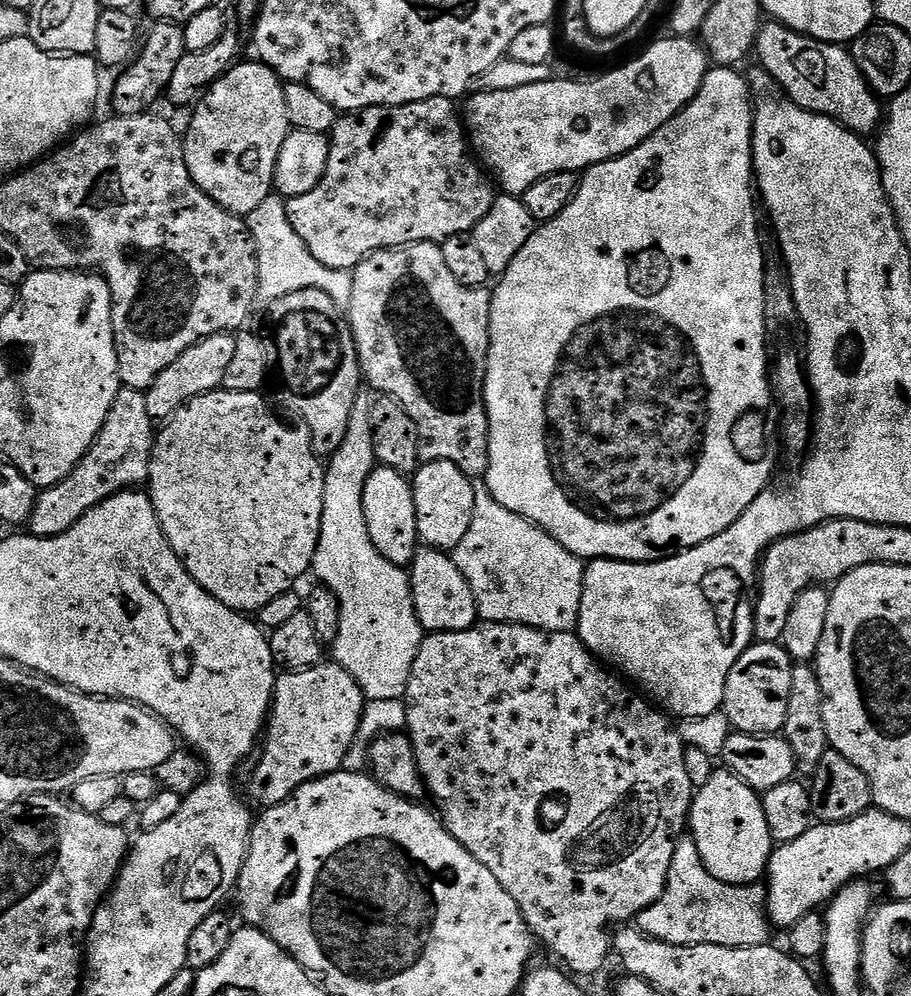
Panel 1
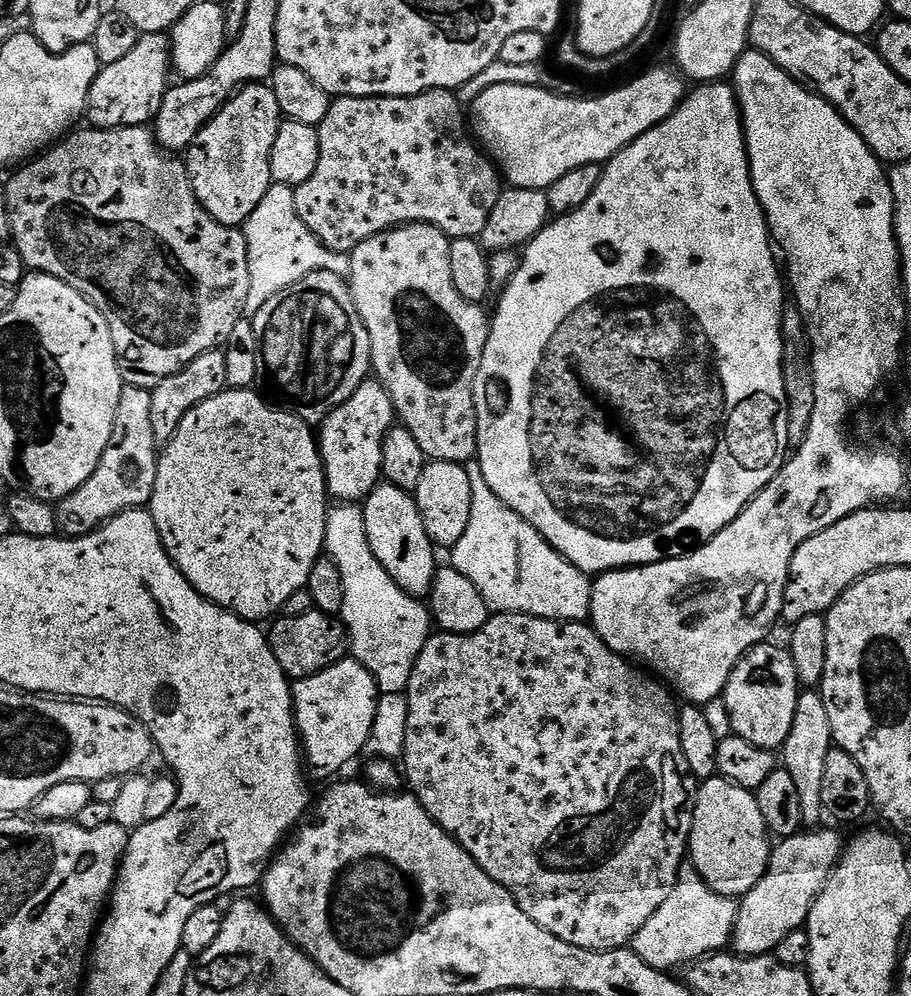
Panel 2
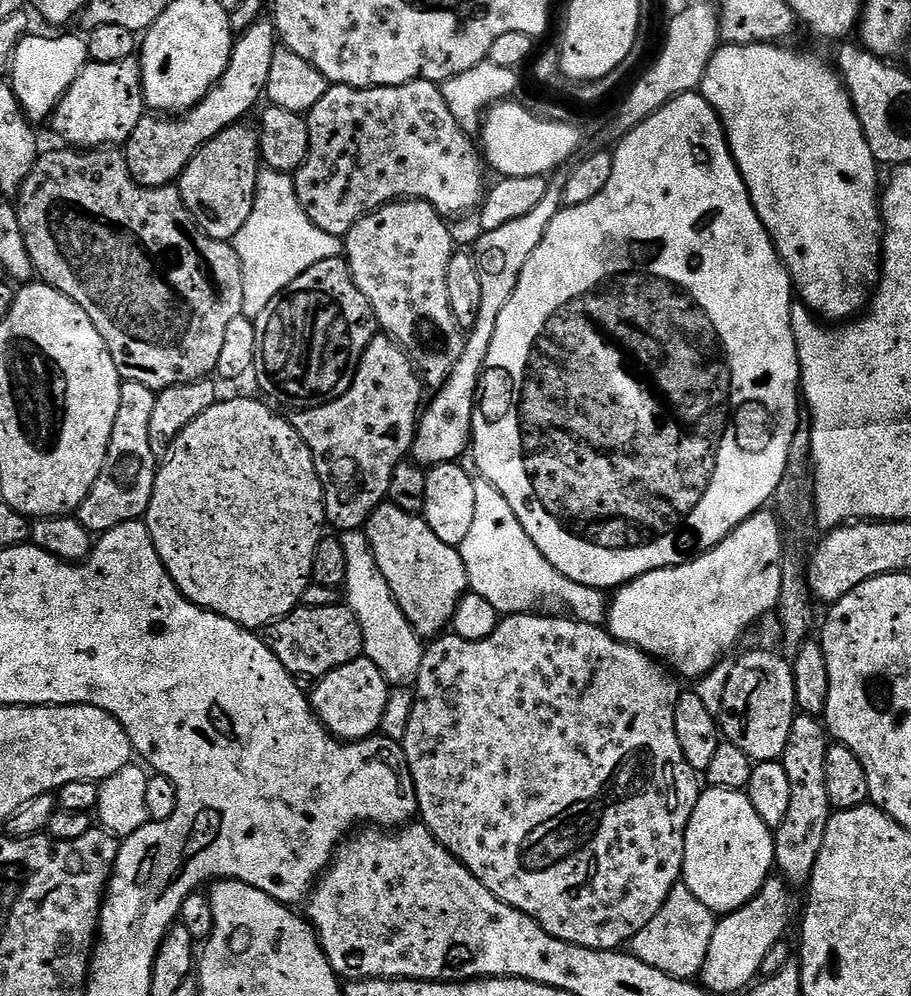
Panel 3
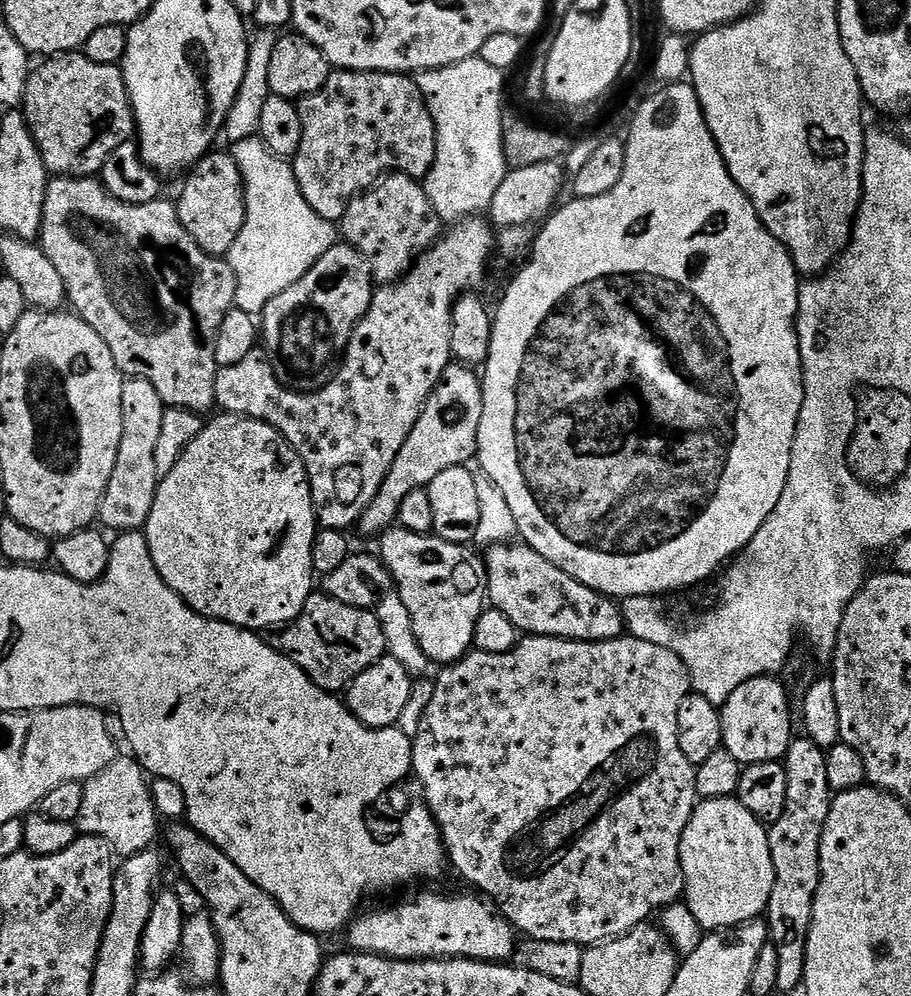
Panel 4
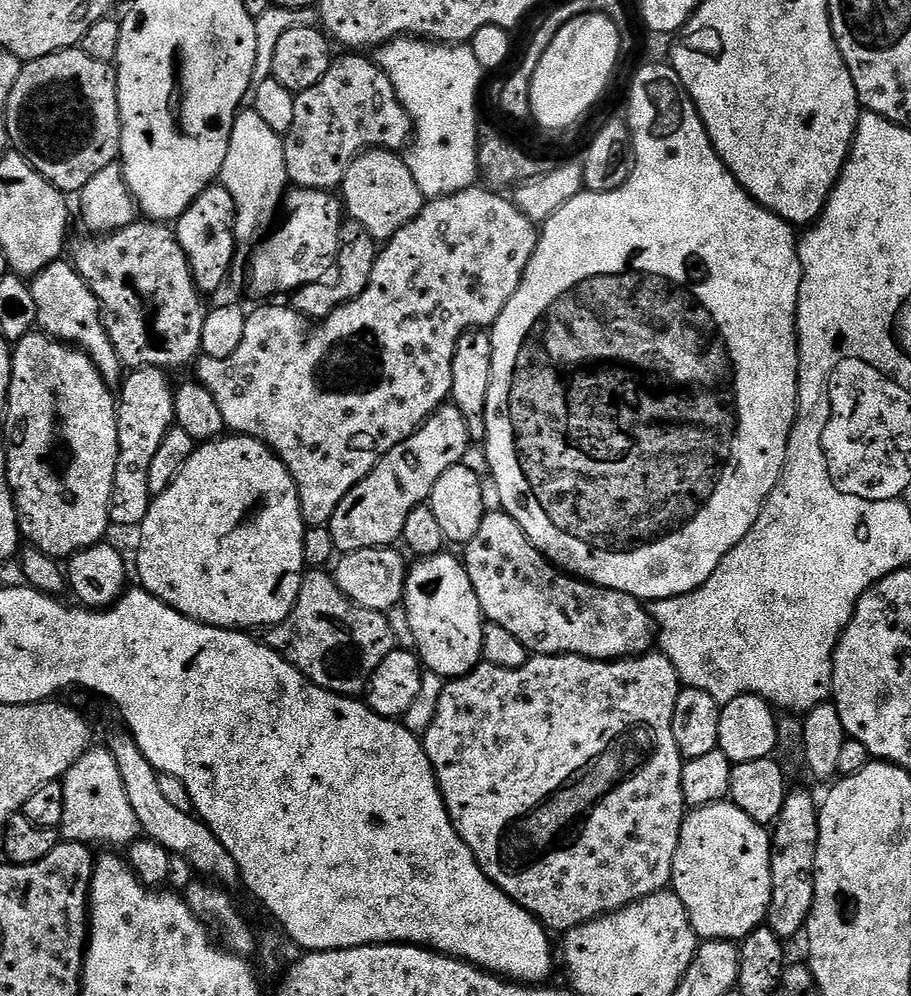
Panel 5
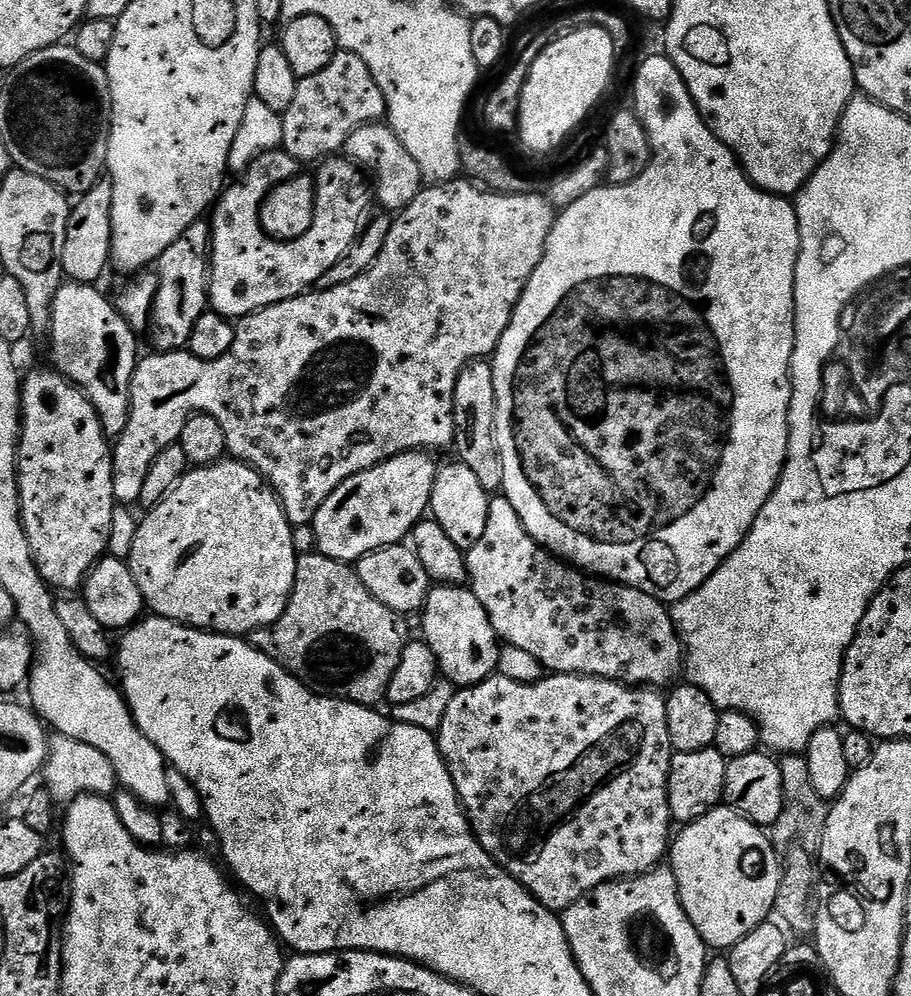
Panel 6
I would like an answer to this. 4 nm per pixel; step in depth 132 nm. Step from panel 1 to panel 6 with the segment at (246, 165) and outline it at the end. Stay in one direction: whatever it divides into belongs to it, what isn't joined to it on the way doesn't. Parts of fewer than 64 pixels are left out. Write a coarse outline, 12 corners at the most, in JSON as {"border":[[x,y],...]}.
{"border":[[207,219],[160,255],[153,349],[187,349],[209,307]]}

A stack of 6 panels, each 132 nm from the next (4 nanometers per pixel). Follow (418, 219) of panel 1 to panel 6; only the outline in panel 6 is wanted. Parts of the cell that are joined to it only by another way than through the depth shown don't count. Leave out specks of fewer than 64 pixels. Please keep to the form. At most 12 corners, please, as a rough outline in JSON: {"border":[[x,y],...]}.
{"border":[[358,54],[297,79],[283,151],[301,165],[383,121],[386,98]]}

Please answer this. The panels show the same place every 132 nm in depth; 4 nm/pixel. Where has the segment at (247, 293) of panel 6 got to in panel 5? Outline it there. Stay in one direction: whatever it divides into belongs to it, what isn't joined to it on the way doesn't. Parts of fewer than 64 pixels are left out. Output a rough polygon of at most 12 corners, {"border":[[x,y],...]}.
{"border":[[289,187],[284,225],[252,256],[258,295],[337,267],[343,199]]}

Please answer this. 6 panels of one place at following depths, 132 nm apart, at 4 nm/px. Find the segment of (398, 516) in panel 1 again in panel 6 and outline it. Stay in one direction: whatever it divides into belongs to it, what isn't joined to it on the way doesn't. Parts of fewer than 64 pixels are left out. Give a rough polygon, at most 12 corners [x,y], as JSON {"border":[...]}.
{"border":[[464,586],[424,603],[424,643],[460,688],[496,672],[502,647]]}

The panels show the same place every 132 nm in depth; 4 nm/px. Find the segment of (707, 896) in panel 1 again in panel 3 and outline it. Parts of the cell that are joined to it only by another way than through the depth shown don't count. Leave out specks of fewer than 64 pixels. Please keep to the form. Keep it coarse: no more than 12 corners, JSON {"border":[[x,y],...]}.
{"border":[[683,882],[630,941],[631,955],[692,980],[717,913]]}

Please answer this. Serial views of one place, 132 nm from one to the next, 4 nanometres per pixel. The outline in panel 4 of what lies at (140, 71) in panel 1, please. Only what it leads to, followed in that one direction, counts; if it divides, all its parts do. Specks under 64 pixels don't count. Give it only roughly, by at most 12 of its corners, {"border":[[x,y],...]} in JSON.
{"border":[[79,51],[28,73],[22,111],[56,176],[133,139],[124,73]]}

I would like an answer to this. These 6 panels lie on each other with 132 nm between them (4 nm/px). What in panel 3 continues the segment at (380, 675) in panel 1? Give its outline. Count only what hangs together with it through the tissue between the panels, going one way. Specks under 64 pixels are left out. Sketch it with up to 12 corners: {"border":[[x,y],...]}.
{"border":[[367,531],[343,533],[342,592],[364,656],[411,685],[422,638],[402,614]]}

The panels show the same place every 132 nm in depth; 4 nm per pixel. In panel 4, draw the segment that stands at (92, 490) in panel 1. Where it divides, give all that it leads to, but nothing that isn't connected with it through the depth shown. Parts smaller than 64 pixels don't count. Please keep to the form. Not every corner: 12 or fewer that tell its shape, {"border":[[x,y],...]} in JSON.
{"border":[[138,375],[122,386],[122,442],[98,517],[141,531],[162,479],[165,407]]}

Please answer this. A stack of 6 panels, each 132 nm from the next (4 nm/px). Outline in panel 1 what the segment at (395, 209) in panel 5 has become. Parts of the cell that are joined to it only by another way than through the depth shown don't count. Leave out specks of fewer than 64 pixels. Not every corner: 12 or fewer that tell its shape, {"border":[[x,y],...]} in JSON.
{"border":[[440,244],[353,268],[363,379],[421,461],[490,466],[492,292]]}

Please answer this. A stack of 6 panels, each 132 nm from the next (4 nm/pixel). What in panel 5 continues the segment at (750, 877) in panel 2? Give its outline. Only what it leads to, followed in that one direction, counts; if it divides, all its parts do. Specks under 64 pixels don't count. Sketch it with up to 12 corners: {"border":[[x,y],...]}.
{"border":[[731,802],[691,809],[671,891],[701,941],[765,923],[772,837]]}

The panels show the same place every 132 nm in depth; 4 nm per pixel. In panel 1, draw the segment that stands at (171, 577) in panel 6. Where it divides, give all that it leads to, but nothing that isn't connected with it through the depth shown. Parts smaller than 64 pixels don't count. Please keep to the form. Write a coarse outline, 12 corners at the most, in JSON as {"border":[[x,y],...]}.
{"border":[[260,392],[194,398],[146,491],[186,570],[259,613],[312,567],[324,469]]}

